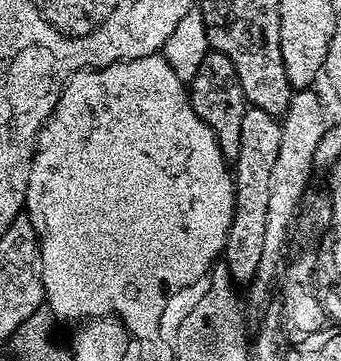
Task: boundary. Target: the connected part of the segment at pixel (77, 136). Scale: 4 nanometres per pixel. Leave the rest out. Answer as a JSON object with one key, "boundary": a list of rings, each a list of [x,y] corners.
{"boundary":[[[151,53],[148,57],[115,61],[103,69],[81,69],[67,78],[59,90],[59,102],[39,133],[35,156],[31,158],[25,202],[26,215],[39,239],[39,274],[43,280],[45,305],[52,314],[55,312],[67,321],[80,322],[114,315],[136,342],[147,343],[150,337],[159,337],[161,330],[156,327],[155,321],[159,321],[159,309],[163,309],[163,293],[169,293],[171,285],[183,285],[183,281],[191,281],[195,273],[203,273],[203,265],[207,265],[211,257],[221,257],[234,210],[232,166],[223,156],[211,128],[197,115],[197,111],[193,111],[188,86],[179,78],[177,71],[173,71],[166,58],[159,53]]]}

